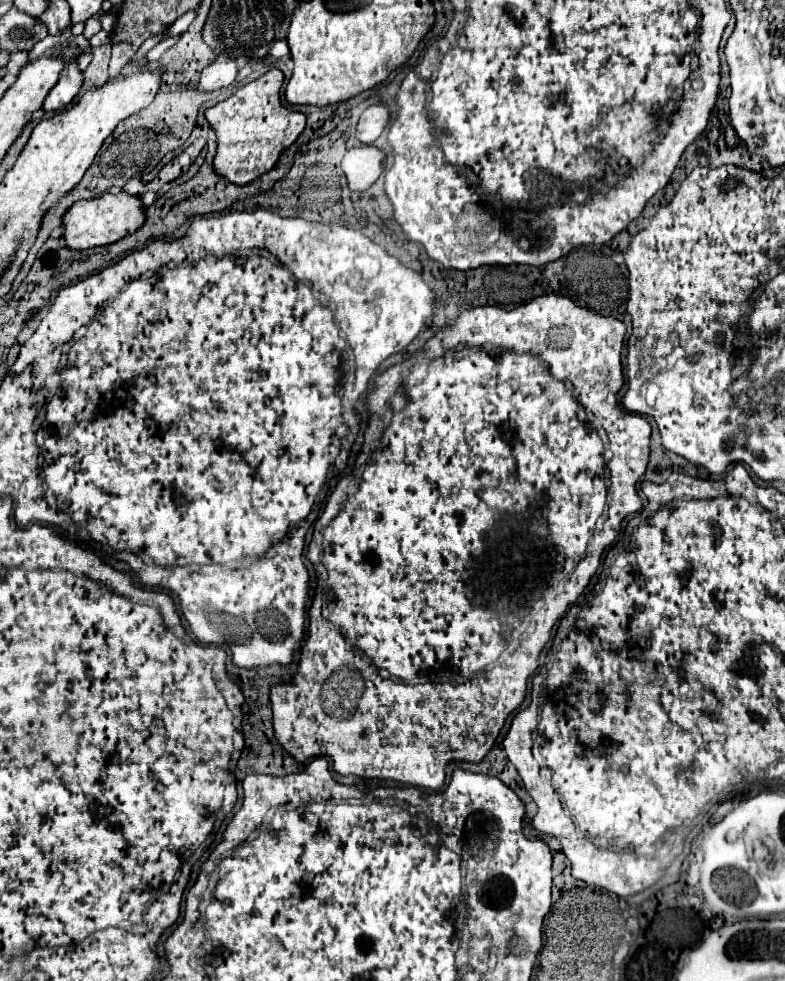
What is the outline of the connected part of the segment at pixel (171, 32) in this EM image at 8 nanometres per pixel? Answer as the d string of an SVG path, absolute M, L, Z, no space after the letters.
M189 11L185 15L179 17L167 30L163 39L167 37L172 37L175 35L180 35L184 33L196 17L196 11Z

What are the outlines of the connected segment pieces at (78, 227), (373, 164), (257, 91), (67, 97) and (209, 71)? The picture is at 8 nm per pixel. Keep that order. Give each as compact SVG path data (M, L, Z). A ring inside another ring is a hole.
M125 191L111 195L105 193L99 199L89 199L89 201L77 201L73 203L67 213L63 215L63 239L65 245L69 249L77 249L77 251L85 251L91 247L103 247L103 245L111 245L119 239L123 239L125 235L131 235L133 231L137 231L143 221L143 207L141 207L141 199L137 195L129 195Z
M363 145L347 151L341 161L341 171L347 179L347 187L351 191L369 189L383 173L383 161L385 153L373 145Z
M271 69L259 79L237 89L229 99L205 111L205 119L217 135L217 155L213 159L215 173L235 185L247 185L259 175L275 169L281 153L289 149L305 129L305 115L281 105L279 89L283 73Z
M75 63L67 65L63 71L61 71L61 77L57 81L57 85L49 91L49 95L45 97L45 103L43 103L43 111L45 113L51 113L51 111L59 111L63 107L67 107L75 95L79 93L81 89L81 83L83 83L83 75L81 71L77 69Z
M225 55L223 57L217 57L211 65L207 65L201 73L201 81L199 81L199 87L203 91L207 89L219 89L219 87L227 87L233 83L233 79L237 77L237 61L235 59L227 59Z

